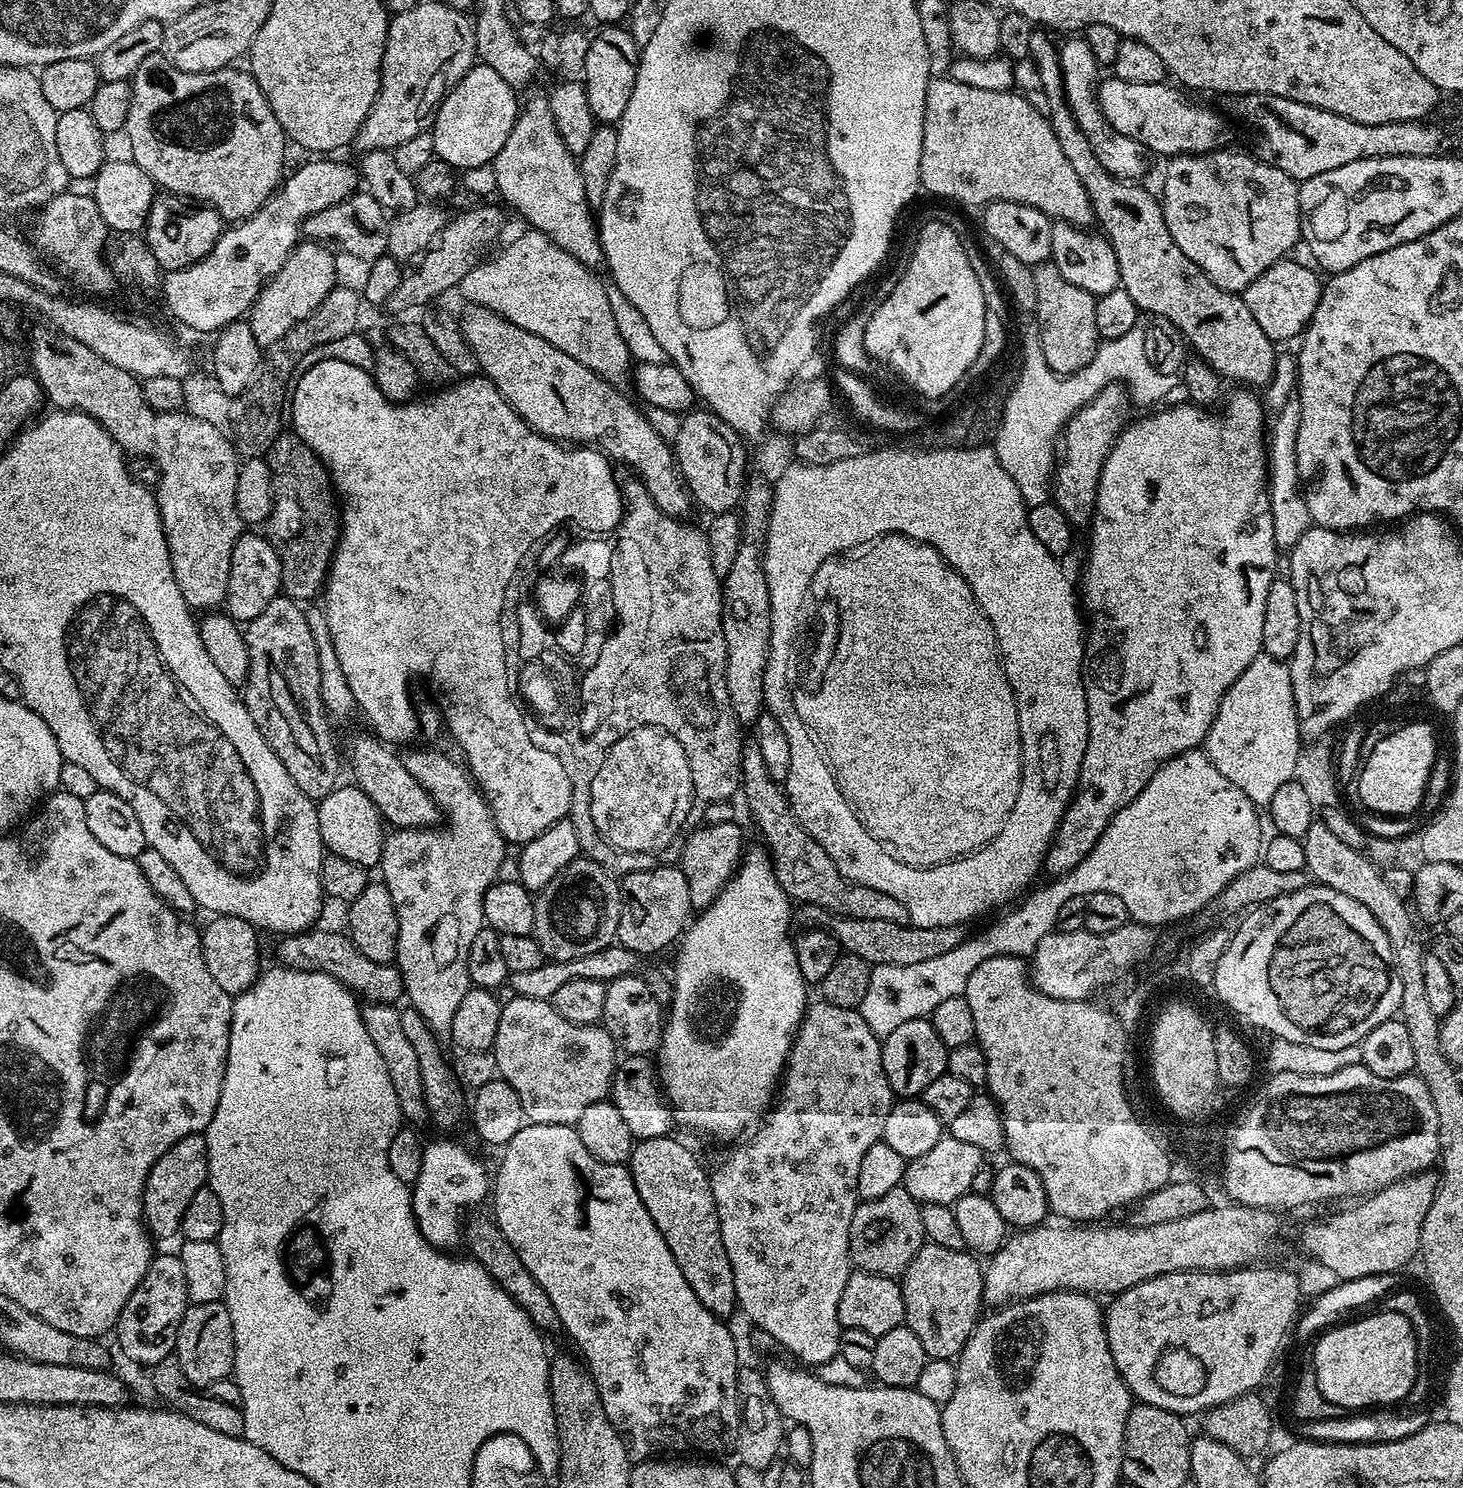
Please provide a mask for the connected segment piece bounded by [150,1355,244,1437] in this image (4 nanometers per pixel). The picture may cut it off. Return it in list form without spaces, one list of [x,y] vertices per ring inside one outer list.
[[[175,1355],[167,1356],[162,1362],[151,1365],[152,1388],[161,1396],[169,1409],[184,1412],[194,1422],[202,1422],[202,1426],[210,1426],[210,1430],[218,1430],[218,1434],[230,1434],[243,1437],[244,1407],[238,1386],[231,1379],[219,1380],[213,1384],[197,1386],[188,1381],[182,1374],[182,1366]]]

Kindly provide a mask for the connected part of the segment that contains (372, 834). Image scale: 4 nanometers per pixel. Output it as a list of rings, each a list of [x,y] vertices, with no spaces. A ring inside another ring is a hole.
[[[359,786],[351,787],[333,787],[332,792],[326,794],[326,798],[318,801],[316,804],[318,830],[322,834],[325,849],[331,855],[341,856],[350,862],[358,862],[364,868],[372,870],[379,865],[386,828],[382,823],[380,811],[374,806],[374,802],[370,802],[364,789]]]

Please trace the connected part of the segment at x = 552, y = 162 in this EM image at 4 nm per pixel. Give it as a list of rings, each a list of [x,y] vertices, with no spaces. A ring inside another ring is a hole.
[[[543,95],[533,100],[523,101],[516,117],[516,124],[510,130],[510,138],[506,138],[506,146],[498,150],[491,166],[496,172],[496,189],[510,207],[524,215],[529,229],[546,234],[562,250],[566,250],[576,260],[580,260],[593,270],[604,264],[604,251],[600,245],[600,229],[594,209],[588,204],[586,190],[582,186],[582,174],[577,157],[566,146],[563,137],[556,130],[556,123],[552,118],[552,110]]]

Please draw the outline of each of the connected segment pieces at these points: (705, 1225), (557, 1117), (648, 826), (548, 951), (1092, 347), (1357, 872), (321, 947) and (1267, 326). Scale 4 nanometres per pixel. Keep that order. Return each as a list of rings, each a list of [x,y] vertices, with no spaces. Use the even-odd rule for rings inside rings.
[[[667,1135],[637,1141],[632,1148],[628,1169],[643,1206],[649,1211],[650,1218],[654,1218],[655,1226],[658,1227],[662,1238],[666,1239],[666,1244],[691,1289],[708,1310],[724,1320],[732,1312],[735,1313],[737,1302],[733,1268],[730,1266],[725,1246],[722,1244],[720,1219],[717,1216],[711,1177],[707,1169],[702,1168],[693,1152],[673,1138]]]
[[[513,995],[512,1001],[500,1009],[498,1034],[490,1051],[498,1062],[499,1079],[505,1080],[518,1094],[522,1102],[525,1121],[529,1124],[571,1124],[582,1118],[586,1106],[605,1099],[612,1086],[612,1075],[618,1063],[618,1045],[608,1029],[600,1024],[577,1024],[567,1020],[562,1013],[546,1000]]]
[[[644,725],[617,739],[603,753],[599,764],[588,782],[591,817],[594,818],[596,831],[617,851],[627,854],[641,854],[664,845],[666,840],[662,836],[667,832],[673,816],[678,815],[694,796],[689,760],[681,744],[661,729]]]
[[[581,854],[535,897],[534,935],[548,960],[586,958],[616,940],[622,888],[617,877],[597,860]]]
[[[1051,262],[1035,265],[1032,292],[1036,296],[1034,315],[1040,324],[1042,354],[1049,370],[1057,374],[1082,370],[1102,343],[1098,326],[1094,326],[1096,297],[1082,290],[1073,280],[1066,279]]]
[[[1314,822],[1310,830],[1306,830],[1302,843],[1306,854],[1304,867],[1315,883],[1338,890],[1346,894],[1346,898],[1354,898],[1362,902],[1362,906],[1370,906],[1378,902],[1382,892],[1393,890],[1385,873],[1361,849],[1346,846],[1346,842],[1338,839],[1324,823]]]
[[[311,928],[304,932],[283,935],[276,948],[277,960],[283,967],[305,974],[323,974],[334,977],[345,989],[362,994],[371,1003],[394,1004],[403,997],[403,976],[392,964],[374,962],[358,952],[351,937],[343,931],[318,930]]]
[[[1285,258],[1266,269],[1242,295],[1250,314],[1254,314],[1254,322],[1262,326],[1262,330],[1274,342],[1292,340],[1301,335],[1304,329],[1312,323],[1314,310],[1320,304],[1322,280],[1319,280],[1304,264],[1299,264],[1293,258]]]

